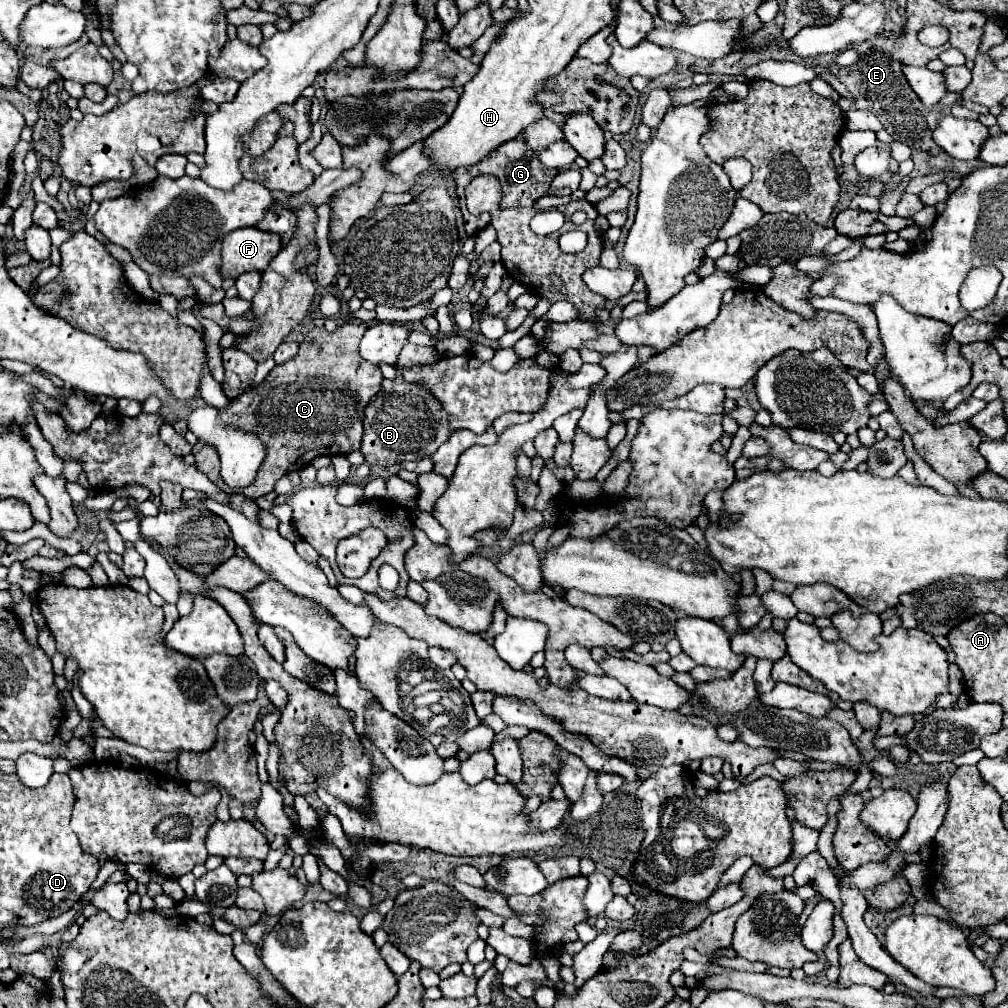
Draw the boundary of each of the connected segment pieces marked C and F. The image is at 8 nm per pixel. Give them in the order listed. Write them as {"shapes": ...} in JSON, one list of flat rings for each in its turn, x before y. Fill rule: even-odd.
{"shapes":[[[342,323,342,325,338,325,338,329,334,333,328,333,324,327,322,329,314,327,304,337,304,343,300,345,298,355,292,361,276,365,260,385,250,387,248,391,244,391,236,399,232,399,228,409,220,409,218,419,222,423,258,435,262,439,262,443,266,443,266,449,268,449,266,459,262,461,262,467,258,469,256,481,248,489,240,491,240,495,246,495,250,499,268,495,274,489,274,483,282,475,306,467,312,459,320,457,320,453,348,455,348,453,360,449,362,433,364,433,364,429,362,429,364,409,366,409,366,403,370,403,370,399,380,391,380,383,382,383,380,367,368,363,358,353,358,343,360,343,362,335,366,333,366,329,368,327,364,323],[332,419,336,419,336,435,326,431,332,427,332,423,334,423]],[[244,227,228,233,222,241,222,277,238,277,248,271,262,271,282,249,280,235]]]}

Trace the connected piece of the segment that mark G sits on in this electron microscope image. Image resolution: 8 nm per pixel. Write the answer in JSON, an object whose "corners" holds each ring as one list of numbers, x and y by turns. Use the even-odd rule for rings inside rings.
{"corners":[[514,139,510,143,504,143,502,147,498,147,496,151,492,151,490,155,486,155,480,163,472,165,472,167,458,167,454,169,454,181,456,181,456,193,458,197,462,195,464,187,470,183,472,177,480,175,480,173,490,173,496,175,496,179,500,181,502,187,502,201,500,201,500,209,506,207,532,207,540,197,544,195,570,195,572,191,568,187,560,189,560,191,550,191,552,179,558,175,556,169,546,169,530,151,530,147,524,143,524,139]]}

